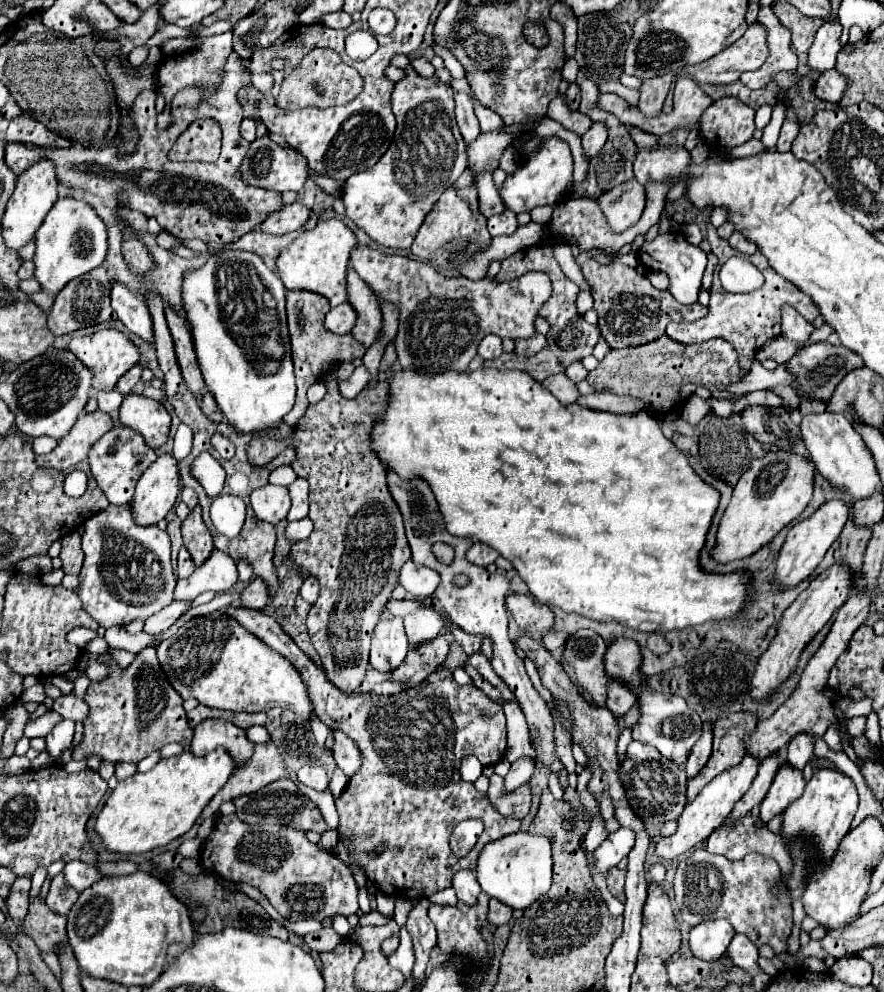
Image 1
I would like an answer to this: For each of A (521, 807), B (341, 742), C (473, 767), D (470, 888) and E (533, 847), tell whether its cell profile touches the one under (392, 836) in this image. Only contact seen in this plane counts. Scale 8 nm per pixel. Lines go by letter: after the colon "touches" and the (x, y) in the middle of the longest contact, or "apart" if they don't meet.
A: touches (498, 810)
B: touches (355, 746)
C: touches (459, 767)
D: touches (459, 870)
E: touches (489, 842)

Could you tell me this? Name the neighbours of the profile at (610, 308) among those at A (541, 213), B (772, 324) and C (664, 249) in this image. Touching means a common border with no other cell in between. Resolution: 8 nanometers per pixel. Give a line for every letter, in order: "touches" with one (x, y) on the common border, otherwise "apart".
A: apart
B: touches (686, 321)
C: touches (678, 300)

